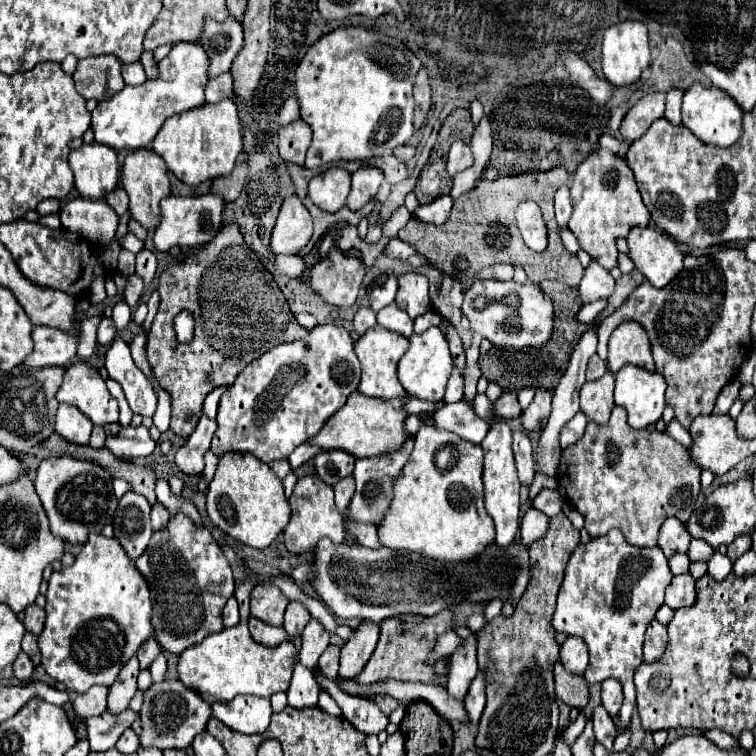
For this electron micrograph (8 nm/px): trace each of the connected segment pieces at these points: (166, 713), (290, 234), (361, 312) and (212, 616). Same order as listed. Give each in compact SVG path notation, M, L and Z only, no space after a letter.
M160 681L152 683L144 691L144 703L140 707L142 735L140 747L156 747L156 749L186 749L192 739L206 729L208 719L212 717L210 705L200 699L196 693L186 689L180 681Z
M296 195L284 199L272 231L274 255L296 255L312 237L312 217Z
M358 309L358 313L354 315L354 329L358 335L366 333L366 329L376 325L376 313L372 309Z
M182 513L170 517L168 525L152 535L150 547L134 565L148 581L154 637L164 651L178 655L224 629L222 609L224 601L234 595L234 577L228 559L206 527L192 523Z

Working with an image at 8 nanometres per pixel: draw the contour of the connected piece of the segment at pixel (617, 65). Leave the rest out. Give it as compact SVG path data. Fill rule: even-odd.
M622 21L606 29L602 41L602 71L616 85L632 85L650 65L648 31L640 21Z

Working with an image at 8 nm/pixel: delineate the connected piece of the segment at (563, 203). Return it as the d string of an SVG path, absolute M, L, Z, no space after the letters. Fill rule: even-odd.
M562 187L556 193L556 221L562 229L568 227L568 219L572 215L572 201L570 201L570 187Z

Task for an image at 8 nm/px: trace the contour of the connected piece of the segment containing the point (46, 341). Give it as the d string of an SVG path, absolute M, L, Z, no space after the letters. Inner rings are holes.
M34 327L32 329L34 339L34 351L24 359L26 367L66 367L76 357L76 347L80 337L66 335L52 327Z

